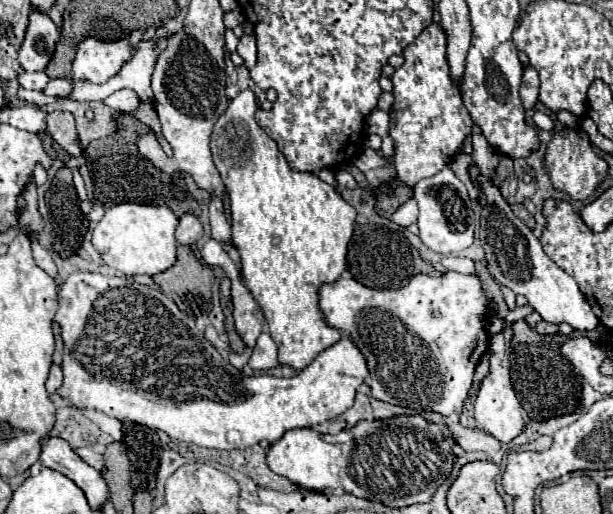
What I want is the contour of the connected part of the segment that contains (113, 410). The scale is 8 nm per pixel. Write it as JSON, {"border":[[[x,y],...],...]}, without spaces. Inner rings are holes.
{"border":[[[77,271],[59,289],[59,309],[55,321],[63,329],[63,385],[57,393],[77,409],[97,409],[119,421],[161,429],[175,441],[189,441],[209,449],[247,449],[251,445],[279,441],[289,429],[317,427],[345,413],[355,399],[357,387],[369,375],[361,351],[343,337],[325,349],[315,361],[295,377],[245,375],[215,349],[195,327],[195,319],[181,313],[173,299],[159,289],[135,283],[127,277]]]}

